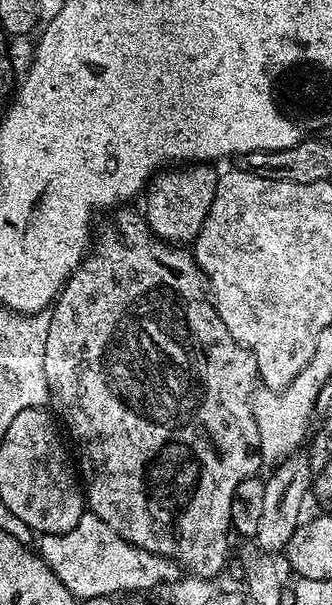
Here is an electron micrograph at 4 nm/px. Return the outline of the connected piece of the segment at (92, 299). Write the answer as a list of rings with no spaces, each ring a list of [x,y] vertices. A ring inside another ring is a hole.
[[[133,207],[118,208],[112,214],[113,221],[102,227],[98,237],[96,234],[91,252],[70,275],[51,306],[53,313],[43,364],[51,409],[59,418],[68,440],[78,445],[75,457],[83,478],[88,512],[103,519],[111,531],[123,535],[123,539],[135,547],[169,557],[194,574],[209,575],[213,568],[221,569],[225,565],[225,552],[229,549],[231,533],[231,499],[235,495],[235,487],[239,487],[243,479],[258,476],[263,469],[259,427],[253,414],[253,395],[259,388],[257,364],[252,353],[236,341],[227,329],[227,323],[223,323],[217,314],[217,307],[207,292],[205,274],[198,267],[192,252],[188,248],[174,247],[159,240],[149,229],[144,216],[138,210],[136,213],[129,208]]]

